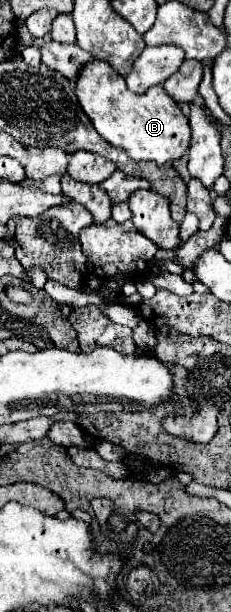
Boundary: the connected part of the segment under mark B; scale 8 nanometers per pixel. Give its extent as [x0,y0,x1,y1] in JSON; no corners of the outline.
[76,60,190,166]

